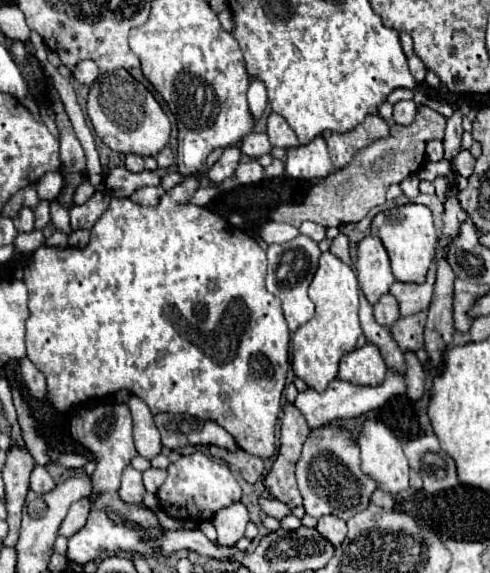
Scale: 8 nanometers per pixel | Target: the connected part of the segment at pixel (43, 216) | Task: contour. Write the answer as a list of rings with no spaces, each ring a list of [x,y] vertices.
[[[41,200],[34,209],[35,229],[42,230],[50,222],[50,206],[46,200]]]

